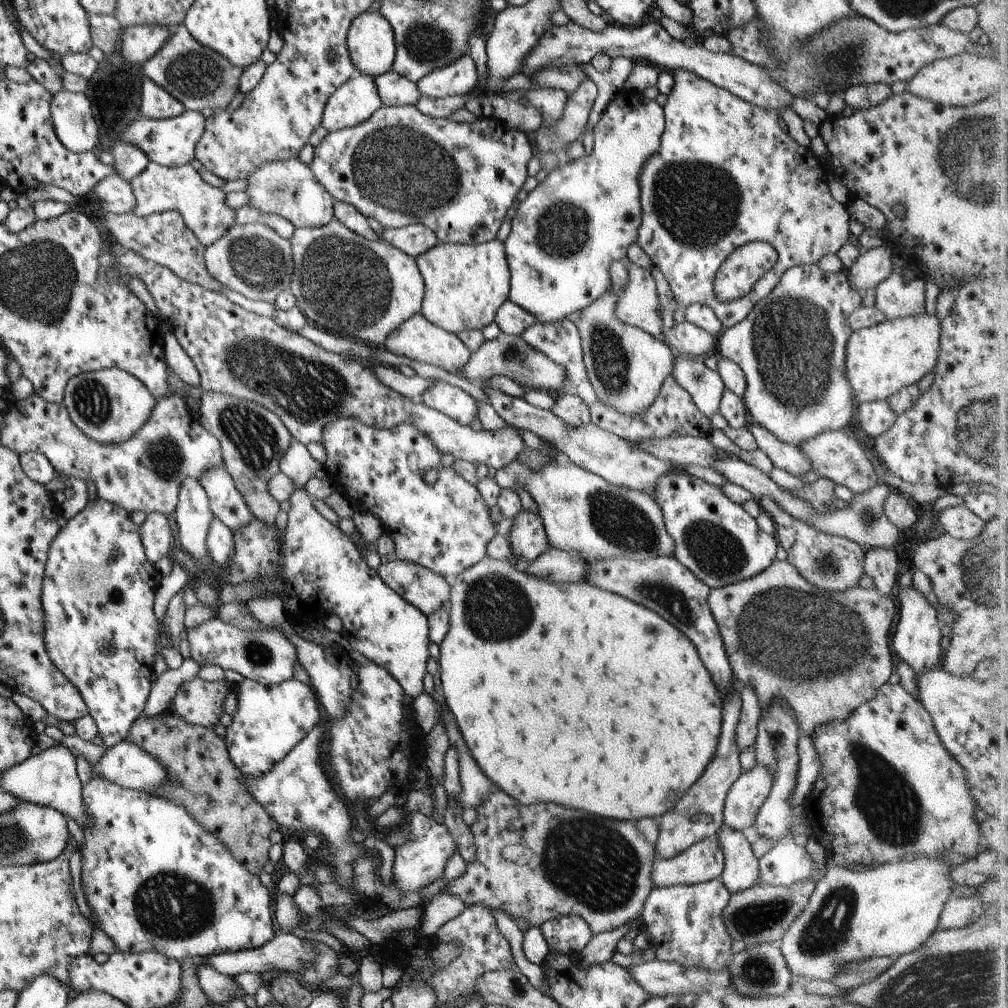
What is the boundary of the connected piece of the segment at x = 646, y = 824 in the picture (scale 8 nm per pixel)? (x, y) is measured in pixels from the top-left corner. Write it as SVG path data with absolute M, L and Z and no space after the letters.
M493 784L490 786L489 794L474 808L475 820L468 826L473 836L475 845L475 858L471 862L464 863L465 868L455 879L448 880L441 891L448 895L459 898L468 907L469 905L483 905L491 911L504 912L512 920L524 920L530 928L540 925L550 915L575 915L582 918L589 930L595 933L612 931L614 928L624 925L625 922L638 917L643 908L646 896L652 891L649 873L653 860L653 849L655 848L658 835L658 819L642 818L630 821L618 821L615 819L601 818L600 816L585 814L577 809L561 808L553 803L535 803L534 805L519 804L514 798L505 794Z

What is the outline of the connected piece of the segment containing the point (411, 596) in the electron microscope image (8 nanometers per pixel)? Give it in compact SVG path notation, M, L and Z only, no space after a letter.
M393 559L376 568L377 576L393 592L425 616L442 607L447 610L450 601L450 580L422 566Z

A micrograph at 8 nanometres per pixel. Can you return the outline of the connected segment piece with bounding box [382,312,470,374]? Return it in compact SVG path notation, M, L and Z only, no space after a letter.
M420 312L415 313L402 322L397 328L394 328L384 338L382 348L396 354L416 360L433 364L443 368L449 373L457 373L460 368L469 360L469 349L455 336L453 333L448 333L442 328L431 324Z

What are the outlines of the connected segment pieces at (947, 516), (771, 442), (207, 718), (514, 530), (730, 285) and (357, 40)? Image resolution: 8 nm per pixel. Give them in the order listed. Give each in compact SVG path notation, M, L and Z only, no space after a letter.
M964 504L946 507L938 512L937 520L944 532L956 539L970 539L977 536L984 522Z
M748 421L745 428L753 435L759 450L769 458L773 466L795 477L810 470L808 460L799 448L780 441L757 423Z
M197 676L189 678L179 684L169 712L185 722L213 728L214 724L219 723L224 696L230 688L231 684L223 680L213 682L201 680Z
M519 511L513 518L509 539L511 559L525 570L525 562L535 560L537 555L551 547L546 539L542 522L534 512Z
M765 241L748 242L732 250L714 274L715 298L722 303L741 298L775 264L776 258L775 249Z
M377 11L355 17L346 32L349 60L357 72L375 78L391 70L395 47L390 24Z

